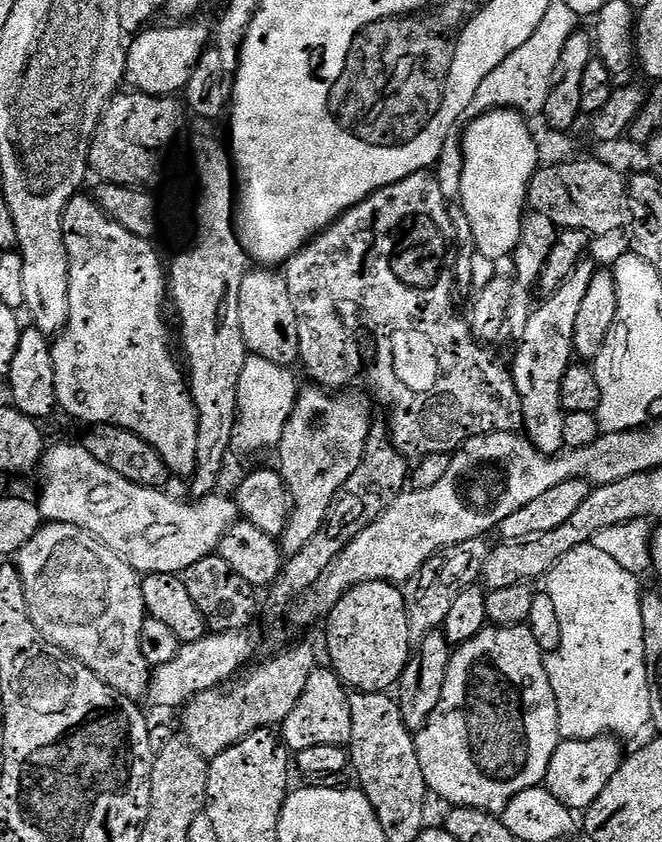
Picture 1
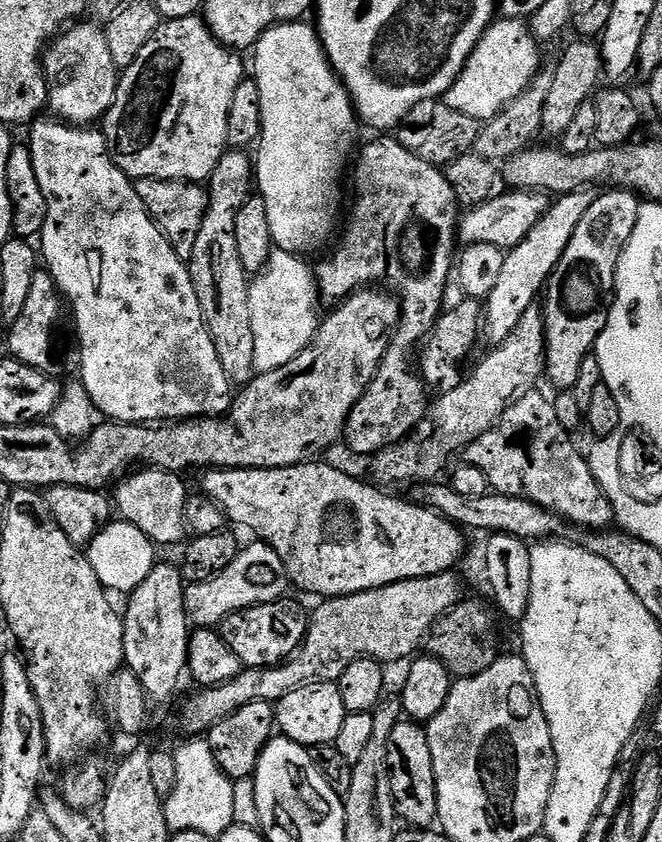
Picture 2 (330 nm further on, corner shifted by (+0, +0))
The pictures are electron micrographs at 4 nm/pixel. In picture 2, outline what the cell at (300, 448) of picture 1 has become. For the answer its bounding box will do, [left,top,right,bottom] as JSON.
[184,542,290,628]

